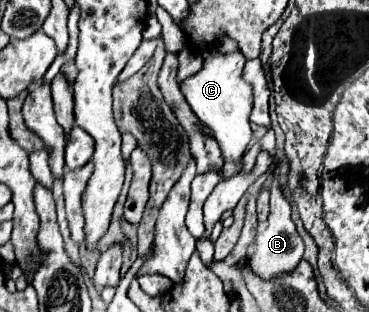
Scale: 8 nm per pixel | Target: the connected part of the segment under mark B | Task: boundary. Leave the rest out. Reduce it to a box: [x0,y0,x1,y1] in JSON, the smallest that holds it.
[248,182,304,278]

